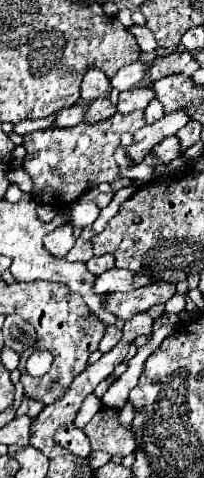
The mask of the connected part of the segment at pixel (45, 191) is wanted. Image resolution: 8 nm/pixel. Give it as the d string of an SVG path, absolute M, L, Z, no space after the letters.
M133 112L129 116L113 114L111 118L97 124L77 124L73 128L53 128L37 130L23 136L23 148L27 150L23 158L23 170L31 176L33 188L31 196L39 204L51 204L55 208L71 206L77 198L87 192L93 184L113 184L121 178L119 166L113 158L115 148L119 146L119 136L123 132L137 132L145 126L143 112Z

